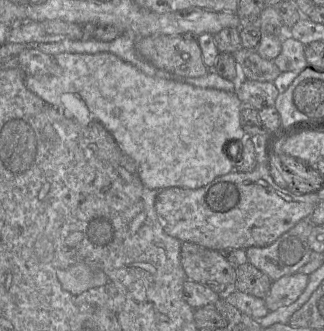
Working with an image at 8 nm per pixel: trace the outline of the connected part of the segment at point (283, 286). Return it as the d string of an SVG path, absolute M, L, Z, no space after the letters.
M296 272L272 282L270 292L264 301L270 312L294 303L308 284L308 275Z

